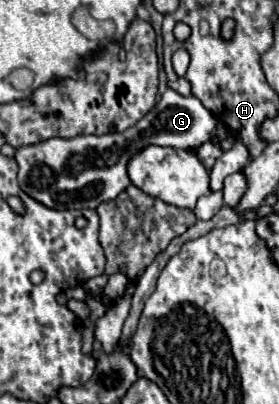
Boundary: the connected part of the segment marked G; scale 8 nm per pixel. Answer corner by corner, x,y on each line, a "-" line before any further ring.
168,87
154,109
124,133
106,133
100,137
80,135
74,139
54,137
36,145
18,147
18,185
26,195
50,209
96,209
100,203
114,199
130,185
126,165
132,153
138,153
150,143
178,149
198,149
208,141
214,127
216,117
212,117
212,113
208,113
196,97
182,97

